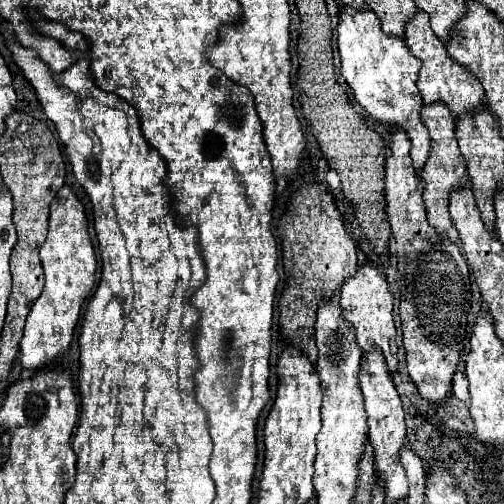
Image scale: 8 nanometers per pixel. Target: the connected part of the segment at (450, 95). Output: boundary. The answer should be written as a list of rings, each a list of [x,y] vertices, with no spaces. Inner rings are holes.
[[[421,9],[415,11],[415,15],[405,25],[403,39],[405,39],[407,47],[411,49],[411,53],[423,61],[423,67],[421,67],[419,79],[417,79],[417,87],[419,87],[419,93],[425,103],[443,101],[455,119],[461,113],[465,113],[467,109],[481,107],[485,95],[483,95],[483,87],[481,87],[479,79],[469,69],[465,69],[463,65],[459,65],[457,61],[453,61],[449,57],[445,45],[437,39],[433,29],[429,27],[429,15],[425,15],[425,11],[421,11]]]

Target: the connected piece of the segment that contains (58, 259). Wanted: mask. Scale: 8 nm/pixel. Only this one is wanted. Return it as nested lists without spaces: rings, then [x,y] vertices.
[[[63,185],[51,201],[49,235],[41,247],[41,265],[45,273],[45,287],[27,315],[25,335],[21,339],[21,365],[29,371],[51,365],[69,349],[81,305],[95,285],[97,259],[89,237],[85,207],[69,185]]]

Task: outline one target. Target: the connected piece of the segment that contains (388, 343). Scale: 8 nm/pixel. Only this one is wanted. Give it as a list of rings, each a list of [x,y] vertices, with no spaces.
[[[371,261],[357,267],[353,277],[347,277],[341,285],[341,307],[345,319],[355,327],[357,343],[363,351],[381,347],[389,371],[397,373],[397,343],[395,343],[395,323],[393,323],[393,293],[385,279],[385,273],[377,269]]]

